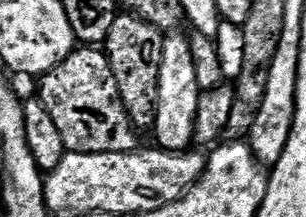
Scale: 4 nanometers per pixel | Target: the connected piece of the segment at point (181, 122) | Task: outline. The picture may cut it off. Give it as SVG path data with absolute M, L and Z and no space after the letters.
M182 34L167 35L163 42L163 57L159 68L158 109L152 135L158 139L158 148L166 152L185 153L195 143L194 126L200 89L196 82L196 62L192 58L190 36L178 35Z

